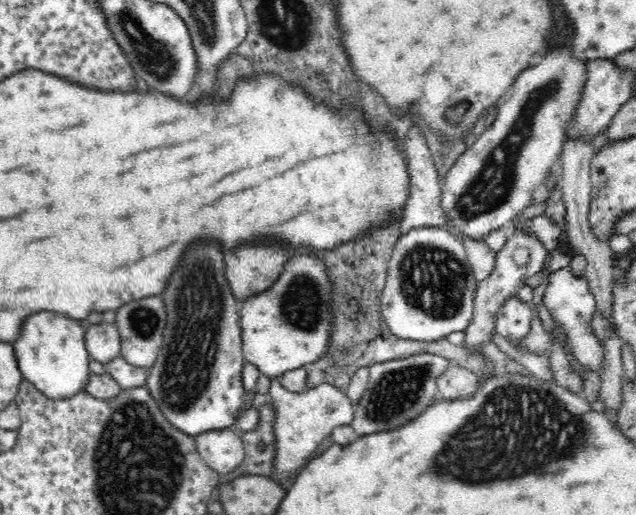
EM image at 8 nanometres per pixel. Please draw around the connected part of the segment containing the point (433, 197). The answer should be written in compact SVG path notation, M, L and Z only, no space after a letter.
M412 126L408 138L406 138L406 156L408 156L408 170L410 170L410 186L414 190L414 194L410 194L406 198L404 204L403 216L400 222L400 232L408 232L412 228L420 228L424 226L446 227L447 219L444 217L442 207L440 207L440 187L438 183L438 175L432 164L432 156L430 150L426 146L426 140L422 138L422 132L418 126Z

